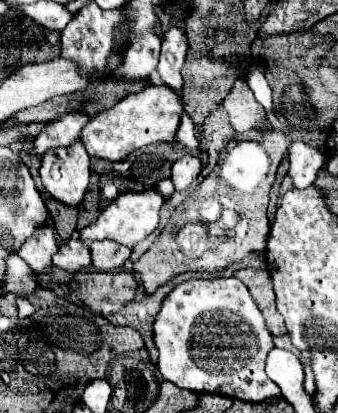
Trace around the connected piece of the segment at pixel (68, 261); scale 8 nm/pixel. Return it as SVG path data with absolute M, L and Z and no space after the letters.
M71 237L59 245L59 251L53 257L53 265L61 267L65 271L71 271L71 273L89 269L91 267L91 251L85 241Z

